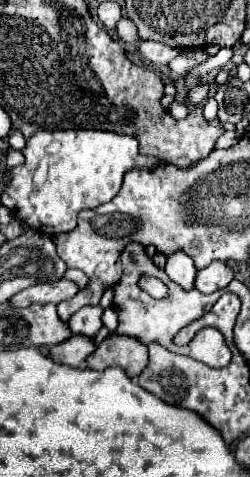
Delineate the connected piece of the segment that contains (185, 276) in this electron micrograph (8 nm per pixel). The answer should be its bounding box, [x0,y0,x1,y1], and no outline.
[165,251,197,291]

